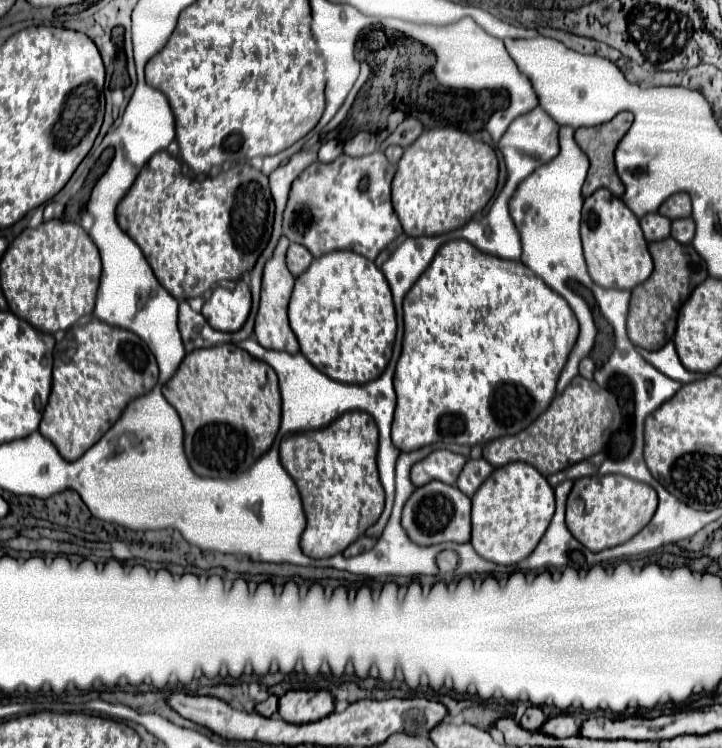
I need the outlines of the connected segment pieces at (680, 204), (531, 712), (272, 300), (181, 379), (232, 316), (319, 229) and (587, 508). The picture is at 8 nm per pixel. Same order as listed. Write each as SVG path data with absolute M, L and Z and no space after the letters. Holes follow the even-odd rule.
M676 193L672 197L668 197L660 209L658 209L660 215L668 217L668 219L680 219L680 217L690 217L692 213L692 207L690 207L690 197L686 193Z
M528 707L518 721L520 721L520 727L524 727L528 731L536 731L546 721L546 715L540 707Z
M276 253L266 265L264 265L264 275L262 275L262 297L260 297L260 309L256 315L256 325L254 325L254 335L258 343L266 349L276 349L276 351L286 351L286 353L298 353L298 339L292 333L288 325L288 301L290 293L294 287L294 277L286 269L286 263L282 259L282 253Z
M216 345L194 349L166 383L166 401L178 411L184 425L184 449L188 463L202 477L236 477L246 471L262 453L266 453L280 427L280 391L274 369L252 357L238 345Z
M244 279L234 289L216 287L202 307L202 315L218 331L238 331L250 313L250 289Z
M382 151L364 157L340 155L332 163L314 161L300 173L290 189L282 221L284 235L292 243L304 245L314 257L334 249L352 249L374 261L376 255L402 233L402 225L390 203L390 181L396 169L397 163L388 163ZM362 179L368 179L366 191L360 189Z
M592 475L574 481L566 503L566 525L586 549L598 553L634 537L648 525L656 507L658 497L650 485L622 475Z

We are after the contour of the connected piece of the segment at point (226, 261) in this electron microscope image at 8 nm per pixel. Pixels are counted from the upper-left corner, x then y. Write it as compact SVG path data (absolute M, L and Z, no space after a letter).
M158 151L150 157L130 191L116 207L120 229L138 243L150 267L156 269L156 279L176 299L198 297L212 283L222 279L236 279L242 271L252 269L270 239L272 217L274 203L268 191L268 177L252 169L248 163L240 163L234 165L234 169L220 171L216 177L196 181L182 173L178 159L168 151Z

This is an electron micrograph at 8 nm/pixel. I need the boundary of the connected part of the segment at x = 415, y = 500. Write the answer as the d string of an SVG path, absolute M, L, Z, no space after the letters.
M434 479L410 495L402 511L402 527L408 537L422 547L438 545L444 541L466 543L470 541L470 497L466 497L456 485Z

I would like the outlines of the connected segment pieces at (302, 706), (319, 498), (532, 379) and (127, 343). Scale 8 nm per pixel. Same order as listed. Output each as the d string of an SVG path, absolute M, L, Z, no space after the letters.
M288 691L278 701L280 717L294 725L314 723L332 711L334 701L328 691Z
M362 411L344 413L342 417L338 417L336 421L332 421L322 429L292 433L280 441L280 463L294 479L306 513L306 529L300 537L300 547L304 555L312 559L324 559L342 553L372 523L376 523L380 511L384 509L384 489L380 487L376 469L376 449L378 449L378 427L374 423L374 417Z
M448 241L444 243L428 269L420 275L420 279L412 285L408 295L404 297L404 339L402 339L402 355L396 365L394 373L394 389L398 395L398 405L394 413L394 423L392 423L392 441L400 451L414 451L424 445L432 445L434 441L442 443L458 443L458 445L478 445L478 443L488 443L492 439L504 437L504 435L516 435L528 423L536 421L548 403L552 401L556 393L556 381L560 377L560 371L568 359L568 353L576 341L578 335L578 321L568 307L568 303L552 291L544 281L540 281L524 263L520 261L510 261L510 259L500 259L494 255L486 255L472 247L468 241Z
M96 317L64 331L54 347L54 381L40 433L54 443L58 453L76 461L120 417L130 399L146 395L158 383L152 351L132 331L112 327Z

